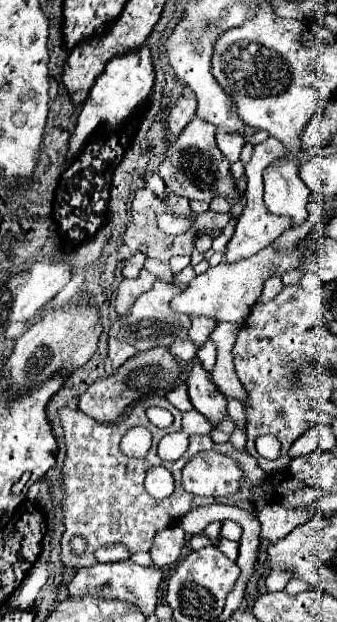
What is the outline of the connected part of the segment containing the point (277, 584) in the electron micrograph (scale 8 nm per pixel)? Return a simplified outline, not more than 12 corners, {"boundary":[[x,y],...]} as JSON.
{"boundary":[[271,570],[265,578],[267,592],[283,590],[283,576],[281,570]]}

